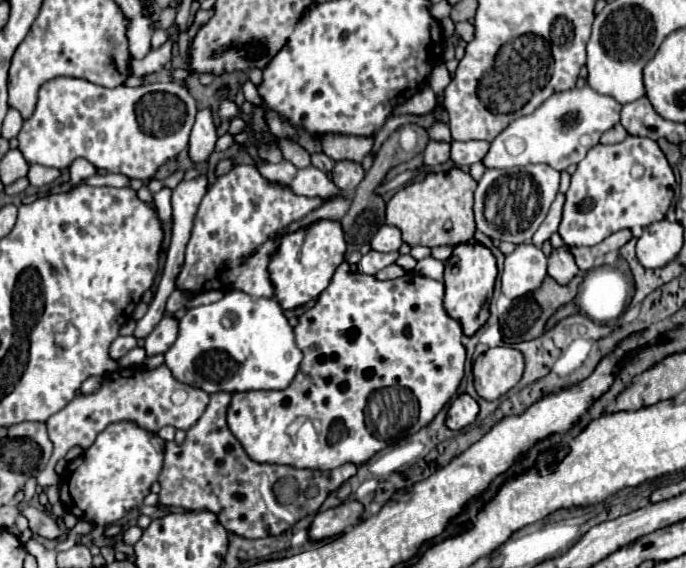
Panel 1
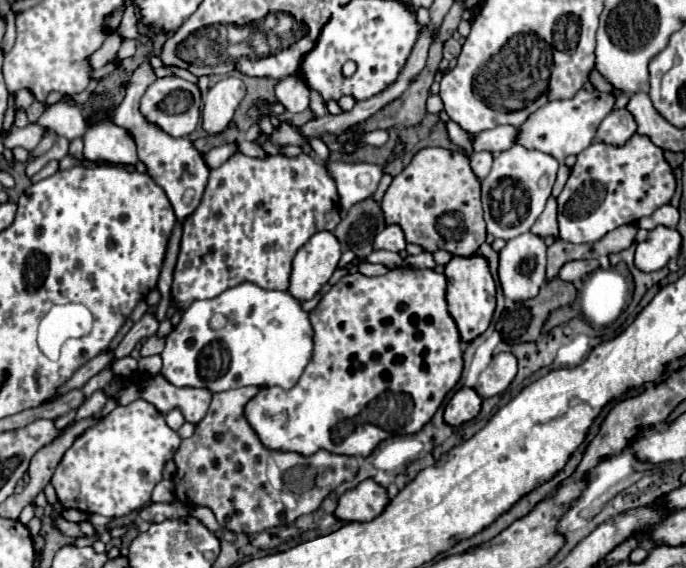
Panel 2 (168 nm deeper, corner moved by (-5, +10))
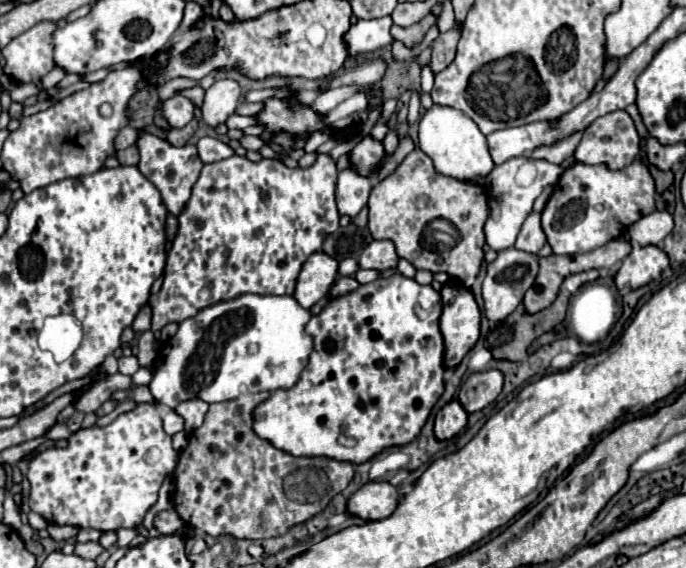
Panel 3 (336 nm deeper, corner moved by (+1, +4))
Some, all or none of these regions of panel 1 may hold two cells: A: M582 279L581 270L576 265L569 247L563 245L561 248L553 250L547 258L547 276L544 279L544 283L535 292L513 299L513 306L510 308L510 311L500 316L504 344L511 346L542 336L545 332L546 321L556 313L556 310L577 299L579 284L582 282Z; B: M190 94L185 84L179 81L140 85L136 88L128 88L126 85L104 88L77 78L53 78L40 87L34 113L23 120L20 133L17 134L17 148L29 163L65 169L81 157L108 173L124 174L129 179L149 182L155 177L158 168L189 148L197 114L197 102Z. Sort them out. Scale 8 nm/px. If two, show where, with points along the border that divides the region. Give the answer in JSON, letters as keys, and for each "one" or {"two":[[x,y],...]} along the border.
{"A":{"two":[[581,274],[576,275],[565,284],[558,284],[549,275],[547,276]]},"B":"one"}

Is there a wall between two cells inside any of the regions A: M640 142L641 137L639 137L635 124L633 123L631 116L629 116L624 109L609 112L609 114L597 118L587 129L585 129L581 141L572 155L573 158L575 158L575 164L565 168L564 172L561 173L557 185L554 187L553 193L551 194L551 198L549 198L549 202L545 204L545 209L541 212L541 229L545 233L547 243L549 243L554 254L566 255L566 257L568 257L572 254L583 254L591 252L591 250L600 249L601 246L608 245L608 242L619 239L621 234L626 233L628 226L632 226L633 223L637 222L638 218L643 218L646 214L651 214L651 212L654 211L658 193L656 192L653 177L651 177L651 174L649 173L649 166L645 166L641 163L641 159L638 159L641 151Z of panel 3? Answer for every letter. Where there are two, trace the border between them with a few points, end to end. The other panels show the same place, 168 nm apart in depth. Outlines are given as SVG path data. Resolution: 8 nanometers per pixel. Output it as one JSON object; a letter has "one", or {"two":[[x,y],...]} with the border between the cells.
{"A":{"two":[[637,159],[623,169],[615,171],[608,169],[603,164],[575,163]]}}

